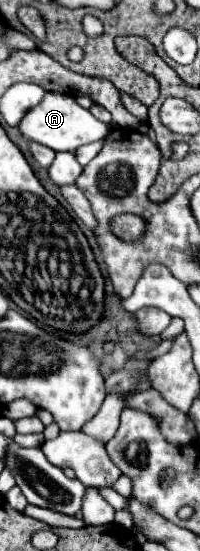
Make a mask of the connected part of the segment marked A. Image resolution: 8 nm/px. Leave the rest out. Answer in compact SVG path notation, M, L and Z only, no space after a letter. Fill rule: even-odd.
M49 93L19 123L19 131L27 141L45 145L45 147L49 147L49 149L53 149L57 153L59 151L75 151L81 145L99 141L101 137L107 135L107 129L111 129L111 125L101 123L87 109L79 107L73 97L67 97L67 95L61 95L61 93Z

